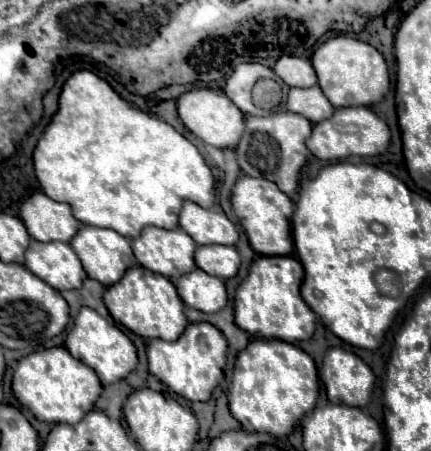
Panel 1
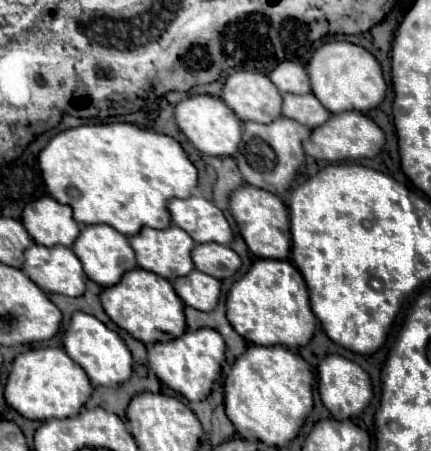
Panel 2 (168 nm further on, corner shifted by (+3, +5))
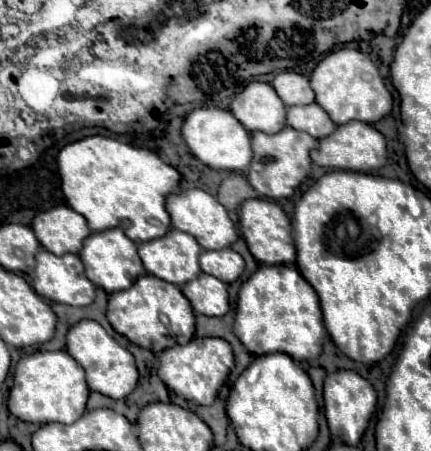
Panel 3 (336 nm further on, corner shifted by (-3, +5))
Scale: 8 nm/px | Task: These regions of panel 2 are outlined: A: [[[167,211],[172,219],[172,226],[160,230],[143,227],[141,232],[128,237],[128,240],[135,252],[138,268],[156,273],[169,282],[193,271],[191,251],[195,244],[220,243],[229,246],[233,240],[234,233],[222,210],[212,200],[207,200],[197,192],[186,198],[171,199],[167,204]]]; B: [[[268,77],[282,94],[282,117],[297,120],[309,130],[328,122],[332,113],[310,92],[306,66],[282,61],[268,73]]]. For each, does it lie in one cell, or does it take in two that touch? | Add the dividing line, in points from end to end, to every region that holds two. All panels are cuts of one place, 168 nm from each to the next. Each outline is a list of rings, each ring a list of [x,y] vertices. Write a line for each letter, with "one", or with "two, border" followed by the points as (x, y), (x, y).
A: two, border (173, 225), (182, 228), (196, 243)
B: two, border (310, 92), (304, 94), (282, 94)

